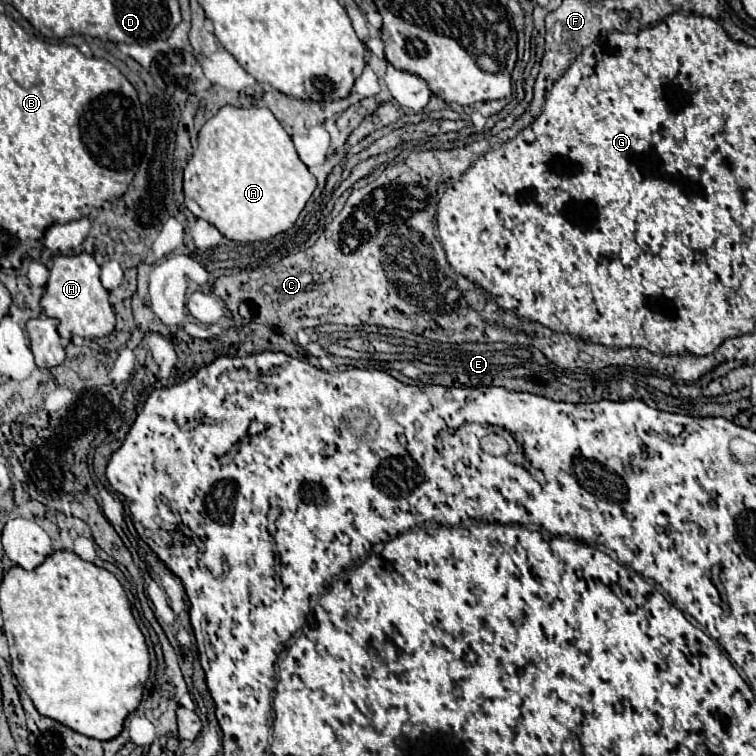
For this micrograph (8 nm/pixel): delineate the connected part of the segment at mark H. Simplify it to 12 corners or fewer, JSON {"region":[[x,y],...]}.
{"region":[[88,253],[54,255],[40,305],[62,338],[100,339],[114,309]]}

